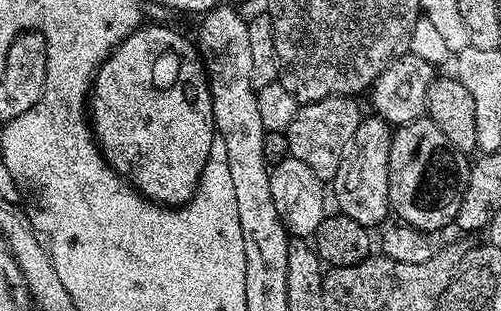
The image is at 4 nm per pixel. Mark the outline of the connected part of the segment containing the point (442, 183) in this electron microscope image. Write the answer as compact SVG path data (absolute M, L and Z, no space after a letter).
M429 118L414 120L408 124L398 125L391 133L391 149L389 150L389 202L391 212L402 223L412 224L422 232L435 234L438 228L451 228L457 218L457 210L461 207L461 198L465 198L465 186L469 182L471 164L464 153L457 149L441 134L441 130Z

